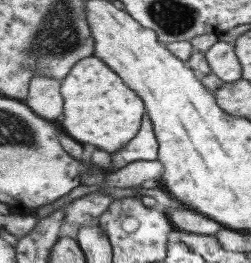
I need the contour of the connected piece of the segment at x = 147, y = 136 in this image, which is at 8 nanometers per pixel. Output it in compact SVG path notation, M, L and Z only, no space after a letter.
M150 116L146 117L135 140L129 142L123 150L111 154L111 168L106 173L120 170L128 164L140 160L156 161L159 159L159 140L157 139L154 124L150 120Z

